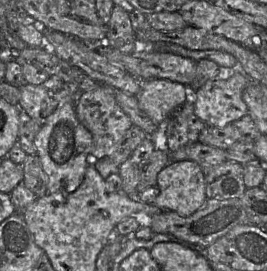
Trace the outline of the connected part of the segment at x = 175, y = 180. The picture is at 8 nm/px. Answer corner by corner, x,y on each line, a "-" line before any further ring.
170,160
157,176
159,194
154,204
160,212
190,216
207,200
205,180
205,174
195,161

